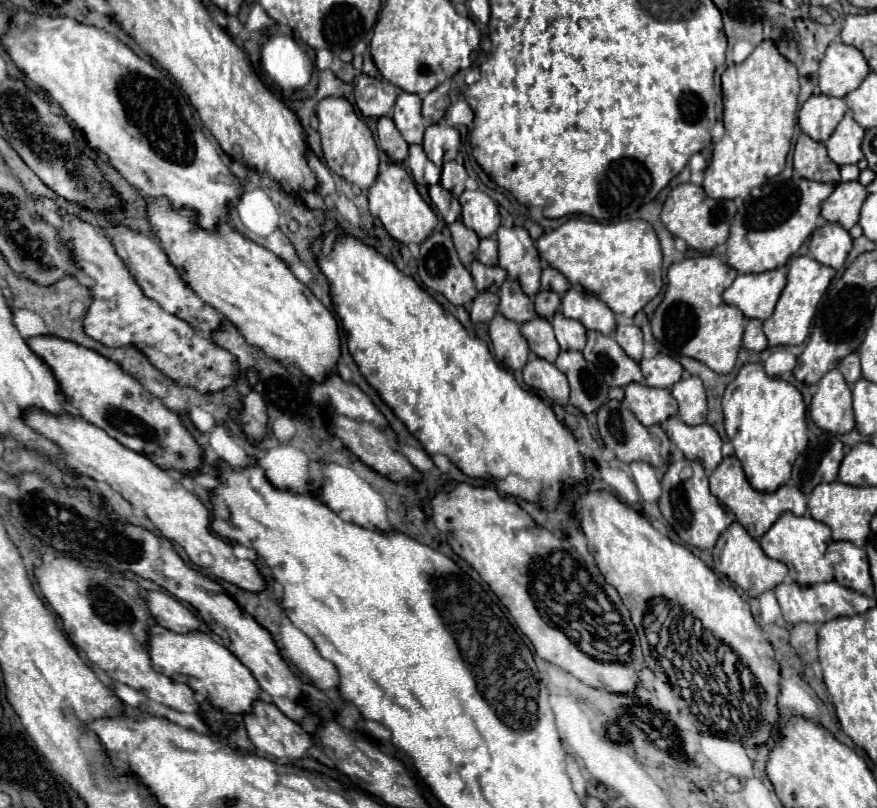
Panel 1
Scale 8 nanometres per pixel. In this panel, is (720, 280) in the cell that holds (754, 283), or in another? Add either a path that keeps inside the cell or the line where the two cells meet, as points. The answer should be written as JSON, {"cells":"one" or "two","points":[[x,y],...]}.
{"cells":"two","points":[[738,274],[734,283],[723,293],[723,299],[726,304],[738,308],[747,319]]}

